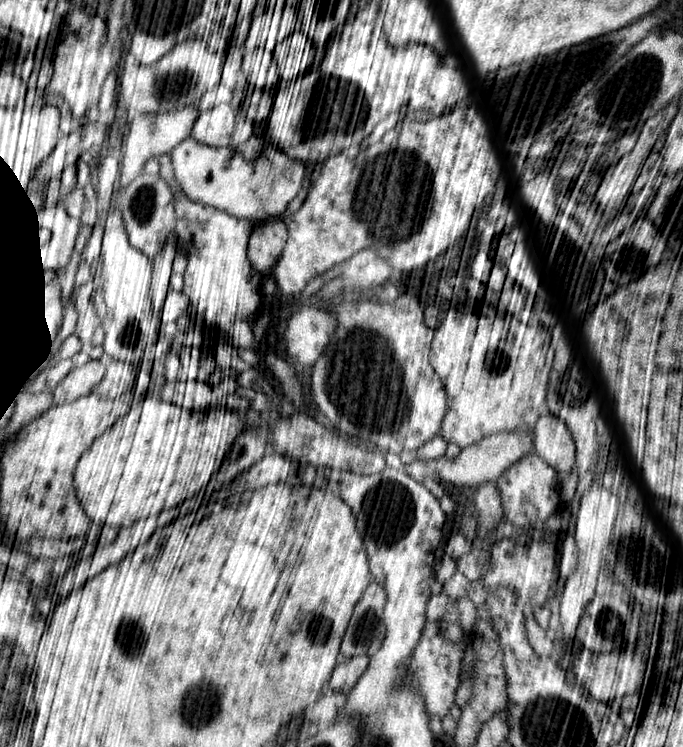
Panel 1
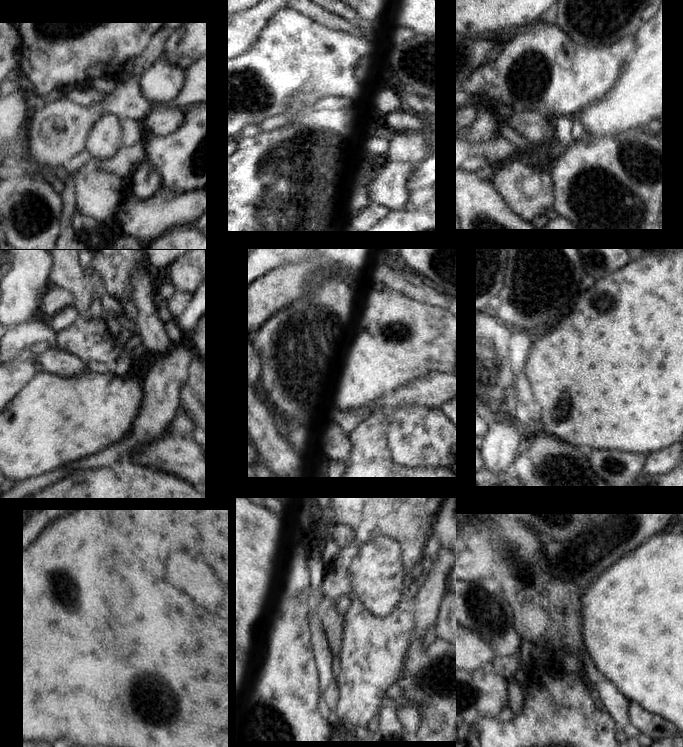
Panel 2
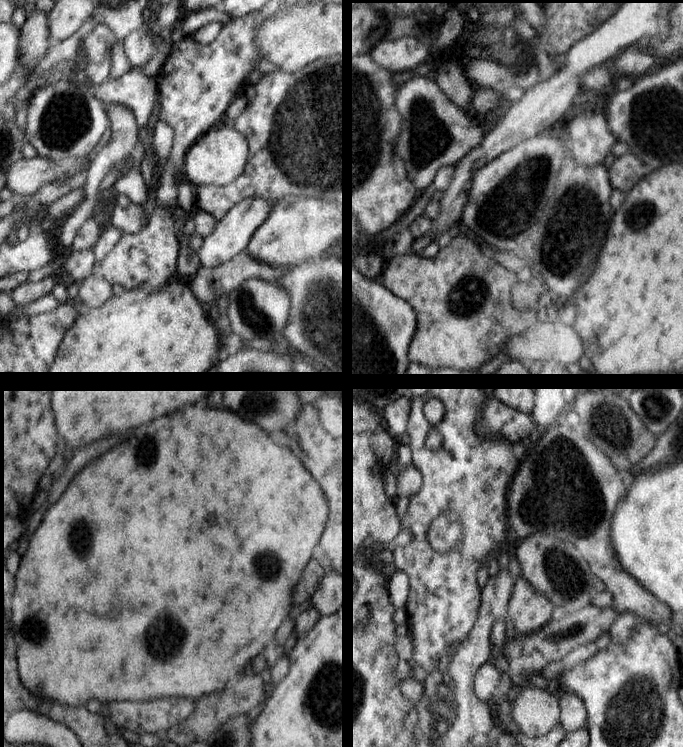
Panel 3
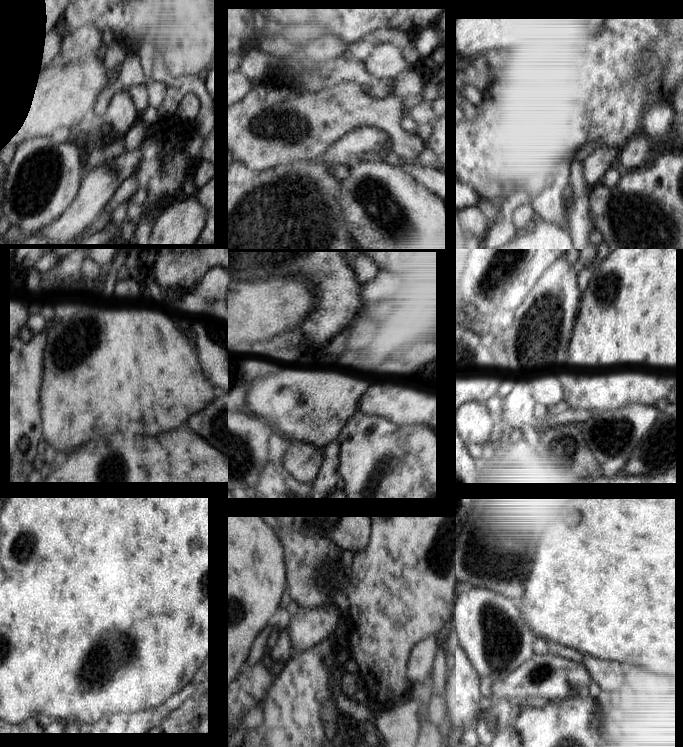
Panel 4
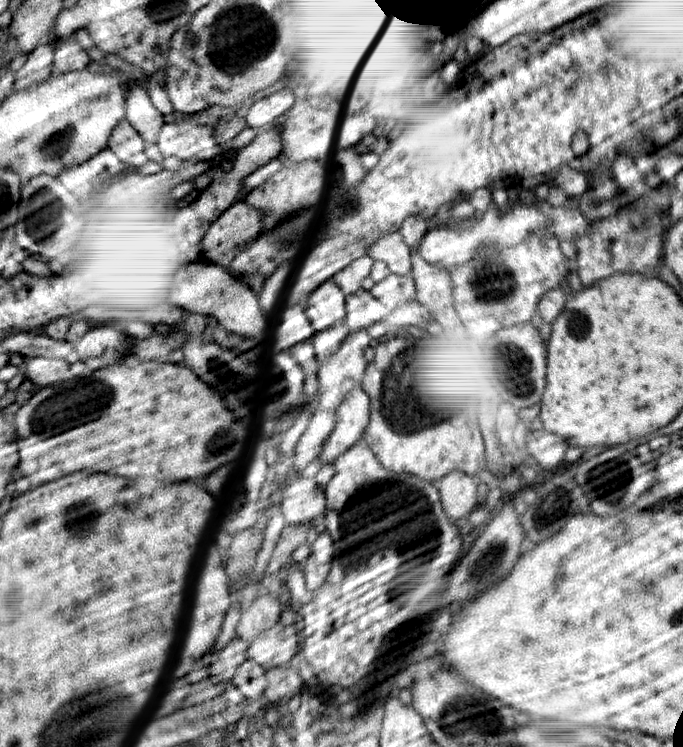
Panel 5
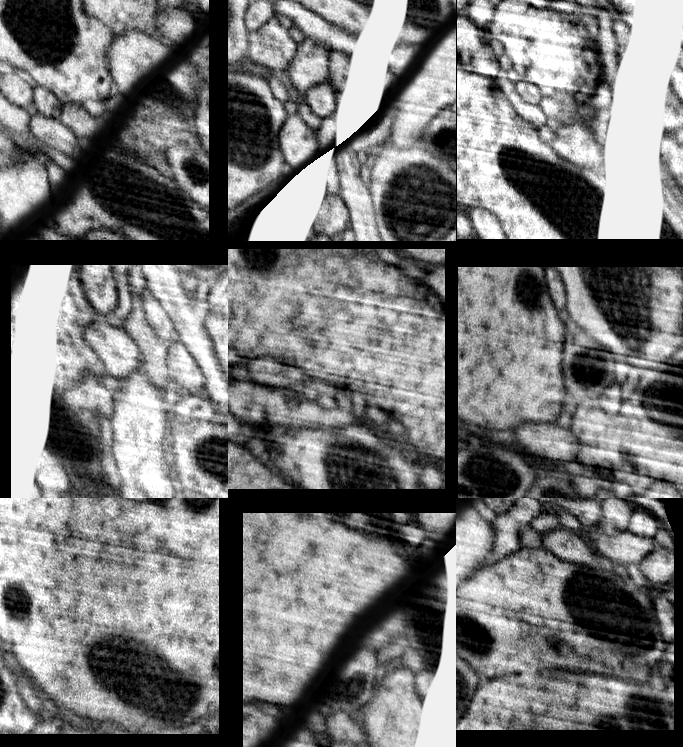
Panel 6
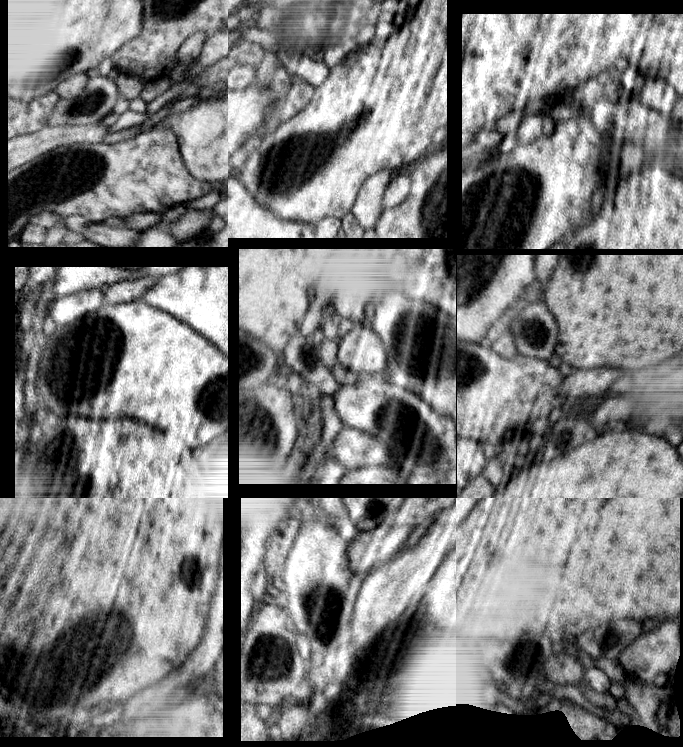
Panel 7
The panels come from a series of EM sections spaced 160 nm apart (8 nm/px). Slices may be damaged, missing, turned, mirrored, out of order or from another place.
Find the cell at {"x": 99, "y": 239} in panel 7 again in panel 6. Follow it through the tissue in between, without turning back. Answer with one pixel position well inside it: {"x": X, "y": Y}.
{"x": 506, "y": 530}

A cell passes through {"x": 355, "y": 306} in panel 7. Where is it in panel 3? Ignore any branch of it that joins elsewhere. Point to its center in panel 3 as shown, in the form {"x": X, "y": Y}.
{"x": 322, "y": 133}

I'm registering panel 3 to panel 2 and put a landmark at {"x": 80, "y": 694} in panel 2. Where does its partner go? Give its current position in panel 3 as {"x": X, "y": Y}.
{"x": 110, "y": 657}

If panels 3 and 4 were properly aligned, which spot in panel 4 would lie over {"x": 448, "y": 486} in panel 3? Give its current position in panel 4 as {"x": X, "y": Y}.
{"x": 398, "y": 542}

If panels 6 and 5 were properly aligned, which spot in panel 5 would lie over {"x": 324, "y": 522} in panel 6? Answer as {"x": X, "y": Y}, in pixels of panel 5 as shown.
{"x": 568, "y": 525}

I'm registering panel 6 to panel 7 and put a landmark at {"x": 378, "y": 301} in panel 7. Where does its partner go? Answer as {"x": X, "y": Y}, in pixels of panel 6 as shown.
{"x": 273, "y": 91}

